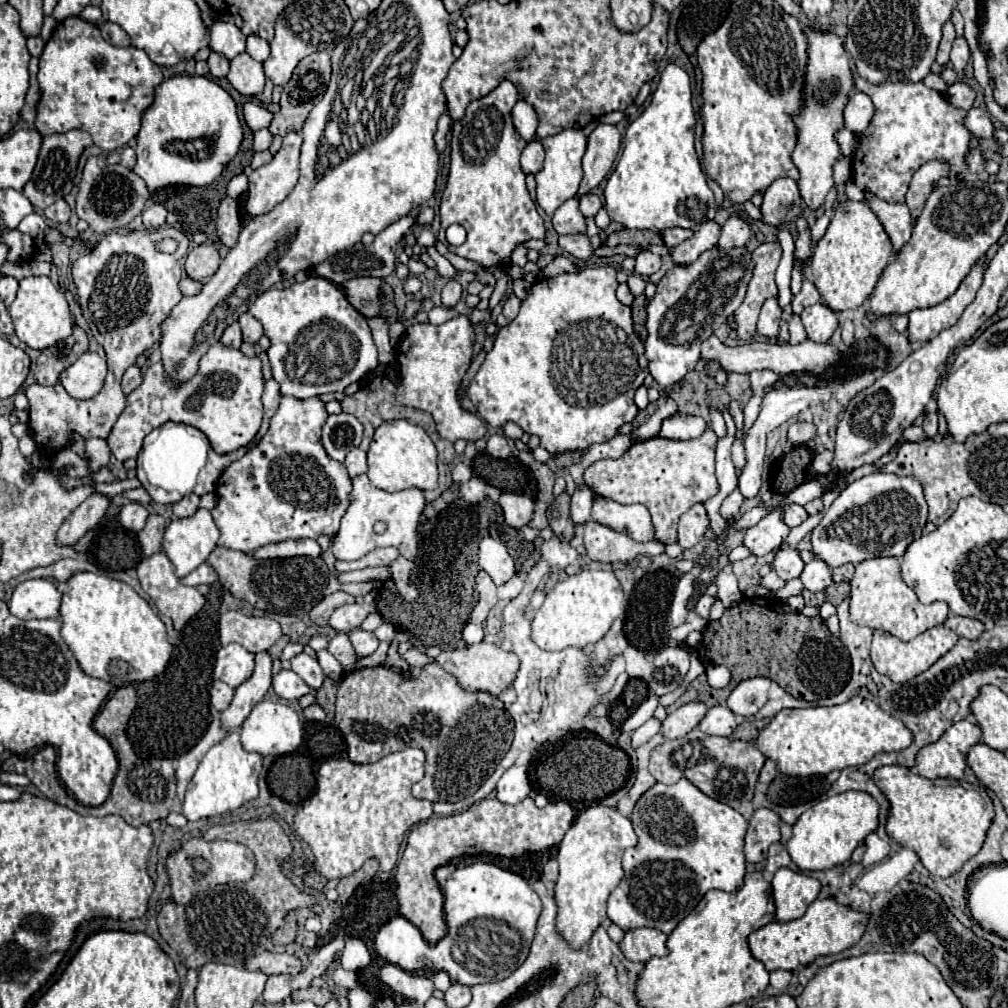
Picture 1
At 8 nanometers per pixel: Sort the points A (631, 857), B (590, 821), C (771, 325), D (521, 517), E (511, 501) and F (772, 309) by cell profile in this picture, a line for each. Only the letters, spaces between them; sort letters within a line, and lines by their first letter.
A
B
C F
D E

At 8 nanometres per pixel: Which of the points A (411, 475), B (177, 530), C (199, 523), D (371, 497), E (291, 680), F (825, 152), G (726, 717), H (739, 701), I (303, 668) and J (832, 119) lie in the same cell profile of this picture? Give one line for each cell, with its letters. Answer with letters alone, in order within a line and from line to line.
A
B C
D
E
F J
G
H
I

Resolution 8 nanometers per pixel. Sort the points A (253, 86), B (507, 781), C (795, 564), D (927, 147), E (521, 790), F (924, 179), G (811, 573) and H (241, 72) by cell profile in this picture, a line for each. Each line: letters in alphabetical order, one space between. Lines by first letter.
A H
B E
C
D
F
G

